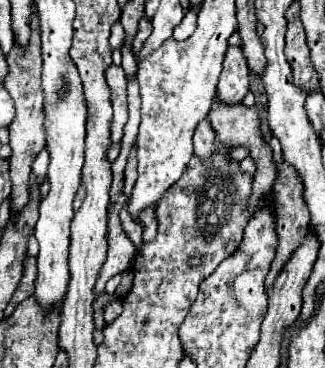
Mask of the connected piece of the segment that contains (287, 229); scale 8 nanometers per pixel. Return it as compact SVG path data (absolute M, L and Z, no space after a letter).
M279 163L277 171L279 171L279 177L277 177L277 183L273 183L273 193L275 193L275 203L277 203L275 213L277 213L279 245L277 245L271 269L267 273L267 279L265 279L265 287L273 285L273 281L281 273L283 265L289 261L289 255L299 247L301 239L305 237L305 233L309 229L309 209L305 207L305 199L301 199L301 179L297 179L297 171L293 171L293 167L289 167L289 163Z

